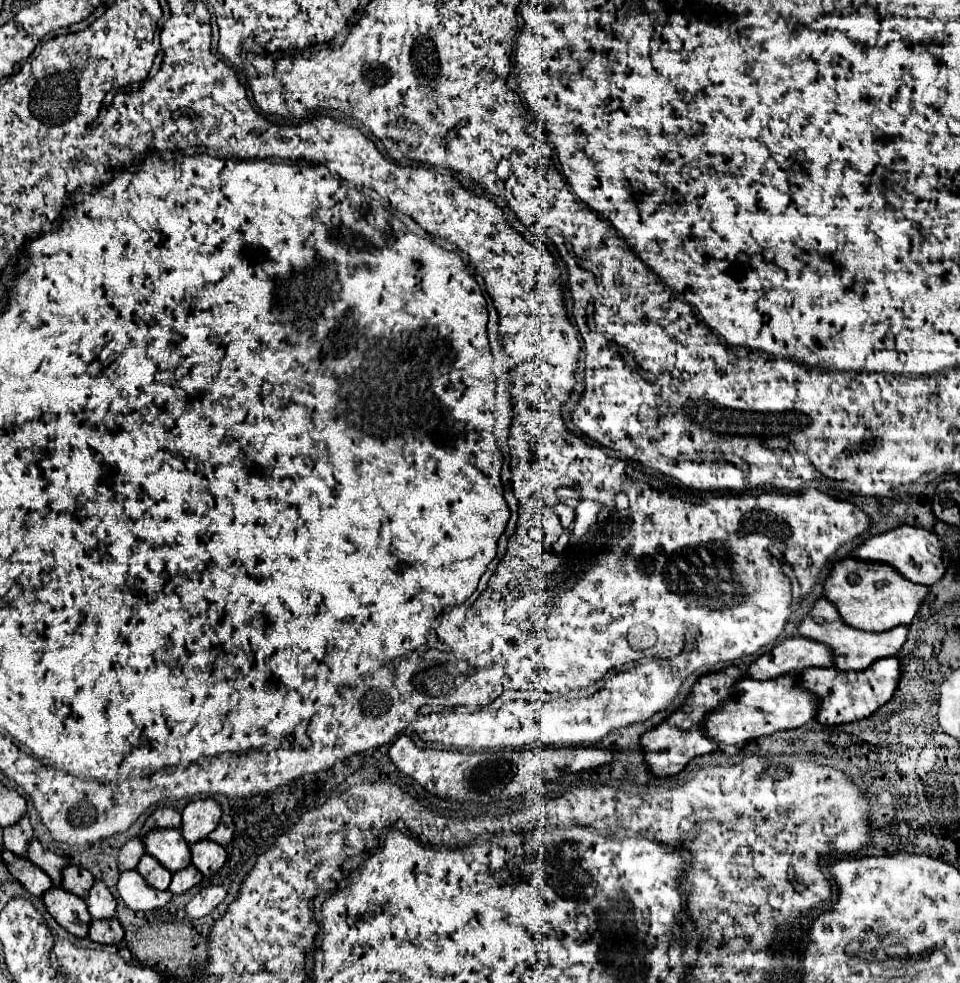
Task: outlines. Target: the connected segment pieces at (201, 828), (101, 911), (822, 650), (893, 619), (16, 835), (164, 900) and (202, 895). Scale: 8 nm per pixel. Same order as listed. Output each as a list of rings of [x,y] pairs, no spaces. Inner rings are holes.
[[[212,798],[190,802],[182,812],[180,832],[182,832],[184,840],[188,844],[196,844],[196,842],[208,838],[208,834],[212,830],[216,830],[220,816],[222,816],[222,810]]]
[[[96,880],[96,884],[92,886],[92,894],[88,894],[86,898],[86,904],[88,904],[88,912],[96,920],[116,916],[116,900],[102,880]]]
[[[794,636],[754,660],[746,668],[746,676],[754,680],[770,680],[788,672],[802,672],[810,666],[832,666],[832,652],[820,642],[808,640],[804,636]]]
[[[854,558],[836,562],[824,582],[824,598],[838,608],[842,620],[852,628],[868,632],[886,632],[890,628],[910,624],[926,594],[928,586],[908,582],[888,564],[868,564]]]
[[[24,816],[16,826],[4,828],[4,846],[20,858],[26,858],[28,844],[34,838],[34,830],[30,826],[28,816]]]
[[[136,870],[120,874],[118,894],[124,900],[124,904],[130,910],[136,910],[136,912],[138,910],[142,910],[142,912],[158,910],[158,908],[166,906],[172,900],[172,892],[170,890],[160,892],[160,890],[148,886],[146,880]]]
[[[222,886],[202,888],[186,906],[186,914],[190,918],[202,918],[214,912],[214,908],[226,898],[226,890]]]

